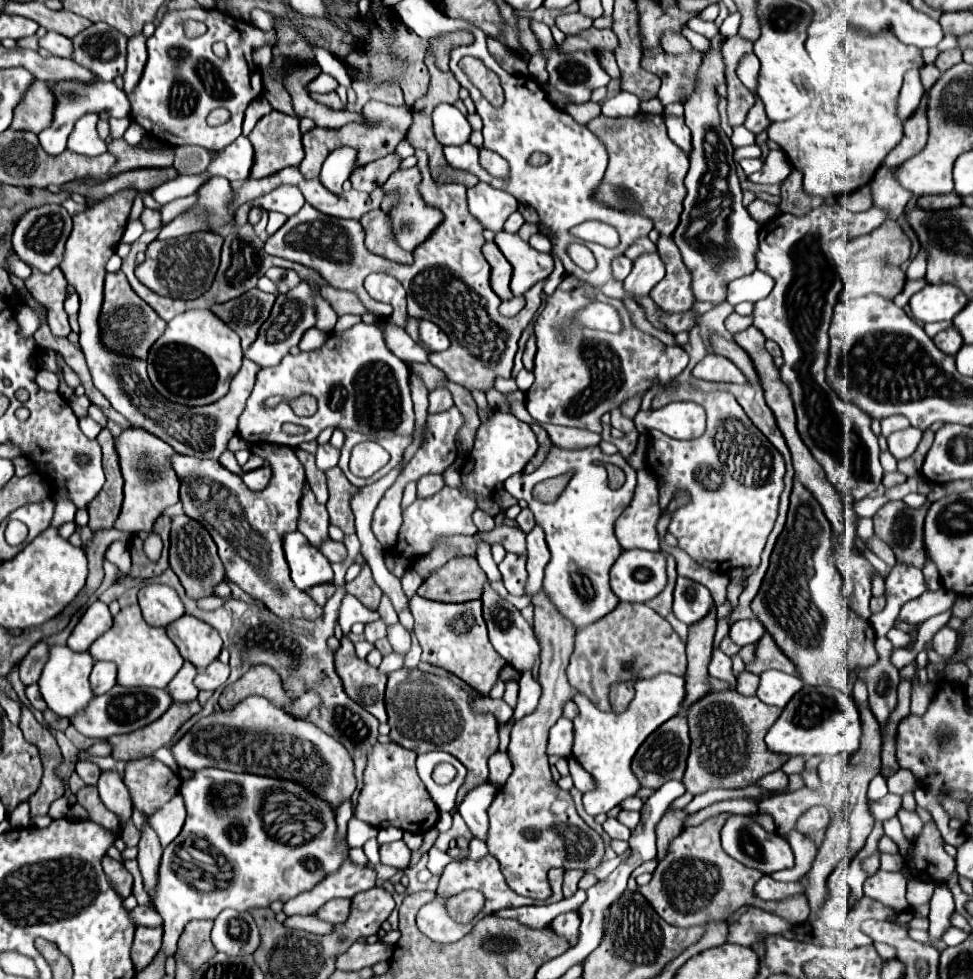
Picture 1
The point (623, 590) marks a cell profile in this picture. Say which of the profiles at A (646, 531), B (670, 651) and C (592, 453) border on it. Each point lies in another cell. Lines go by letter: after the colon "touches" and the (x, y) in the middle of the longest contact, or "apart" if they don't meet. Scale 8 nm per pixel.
A: touches (641, 549)
B: touches (632, 602)
C: touches (609, 578)

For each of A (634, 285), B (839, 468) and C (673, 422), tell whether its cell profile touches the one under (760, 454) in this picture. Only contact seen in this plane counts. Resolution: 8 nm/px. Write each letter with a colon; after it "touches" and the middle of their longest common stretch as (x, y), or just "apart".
A: apart
B: apart
C: touches (675, 437)

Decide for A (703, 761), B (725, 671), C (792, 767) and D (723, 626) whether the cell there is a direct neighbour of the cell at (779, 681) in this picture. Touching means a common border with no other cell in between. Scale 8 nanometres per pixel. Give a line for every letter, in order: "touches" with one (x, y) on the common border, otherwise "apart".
A: touches (767, 703)
B: apart
C: apart
D: apart

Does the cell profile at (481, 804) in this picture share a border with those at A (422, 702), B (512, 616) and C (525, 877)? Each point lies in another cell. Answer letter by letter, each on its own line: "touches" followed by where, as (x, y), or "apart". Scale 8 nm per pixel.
A: touches (471, 789)
B: apart
C: touches (487, 814)

